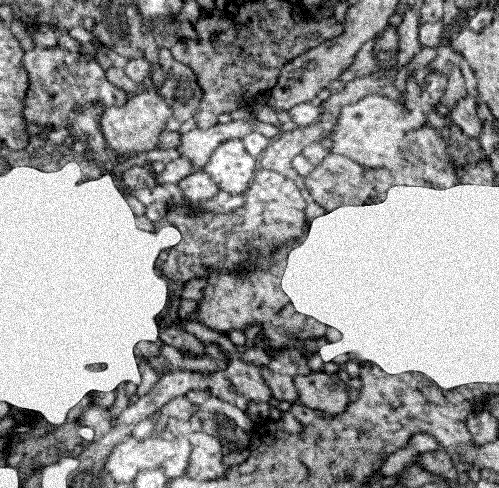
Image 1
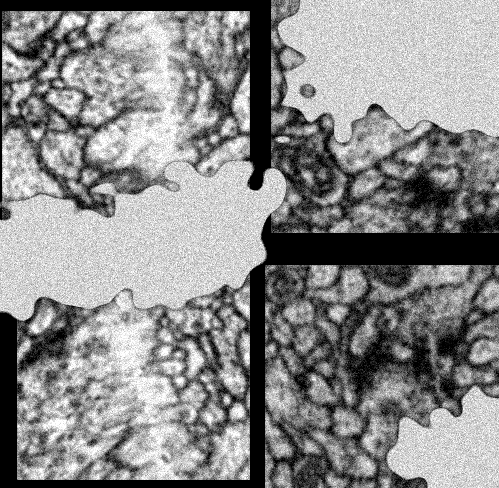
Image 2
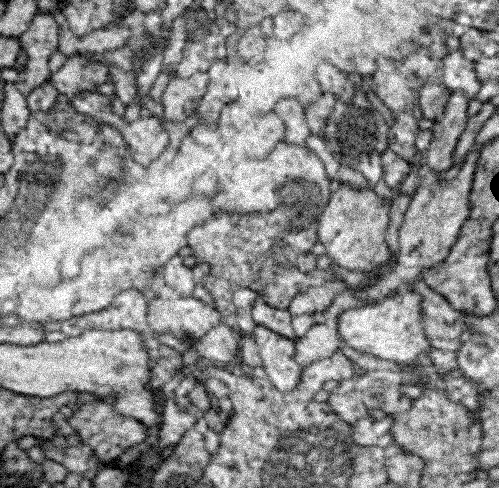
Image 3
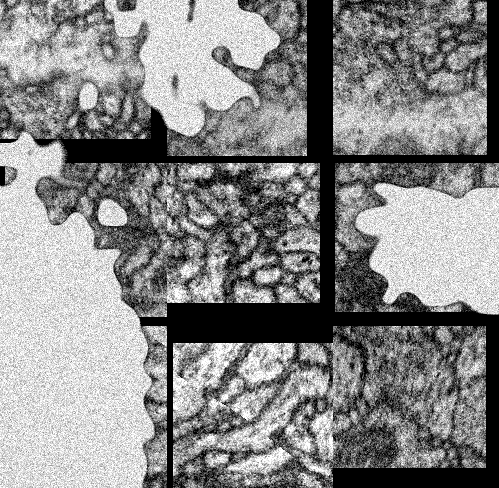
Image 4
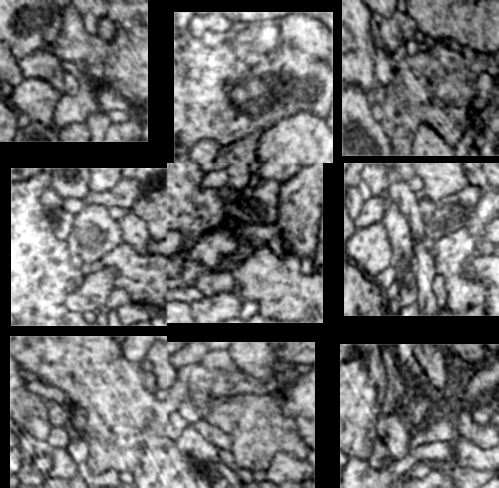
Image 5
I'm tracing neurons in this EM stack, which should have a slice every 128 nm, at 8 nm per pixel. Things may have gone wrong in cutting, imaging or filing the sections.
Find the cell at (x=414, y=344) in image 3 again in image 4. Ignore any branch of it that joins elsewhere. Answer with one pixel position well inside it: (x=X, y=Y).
(x=337, y=376)

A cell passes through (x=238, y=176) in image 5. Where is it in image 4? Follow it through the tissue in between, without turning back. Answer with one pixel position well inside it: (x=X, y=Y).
(x=296, y=186)

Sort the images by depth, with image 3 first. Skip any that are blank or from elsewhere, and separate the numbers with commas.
3, 1, 2, 5, 4

